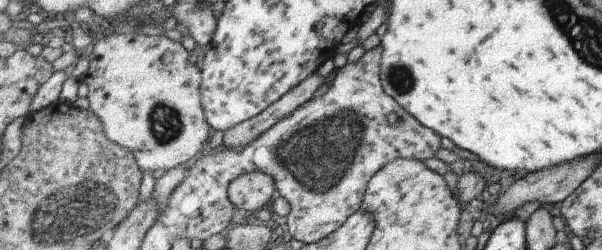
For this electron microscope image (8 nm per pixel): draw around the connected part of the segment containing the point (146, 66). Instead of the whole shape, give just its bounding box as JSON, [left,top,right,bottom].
[81,26,213,171]

